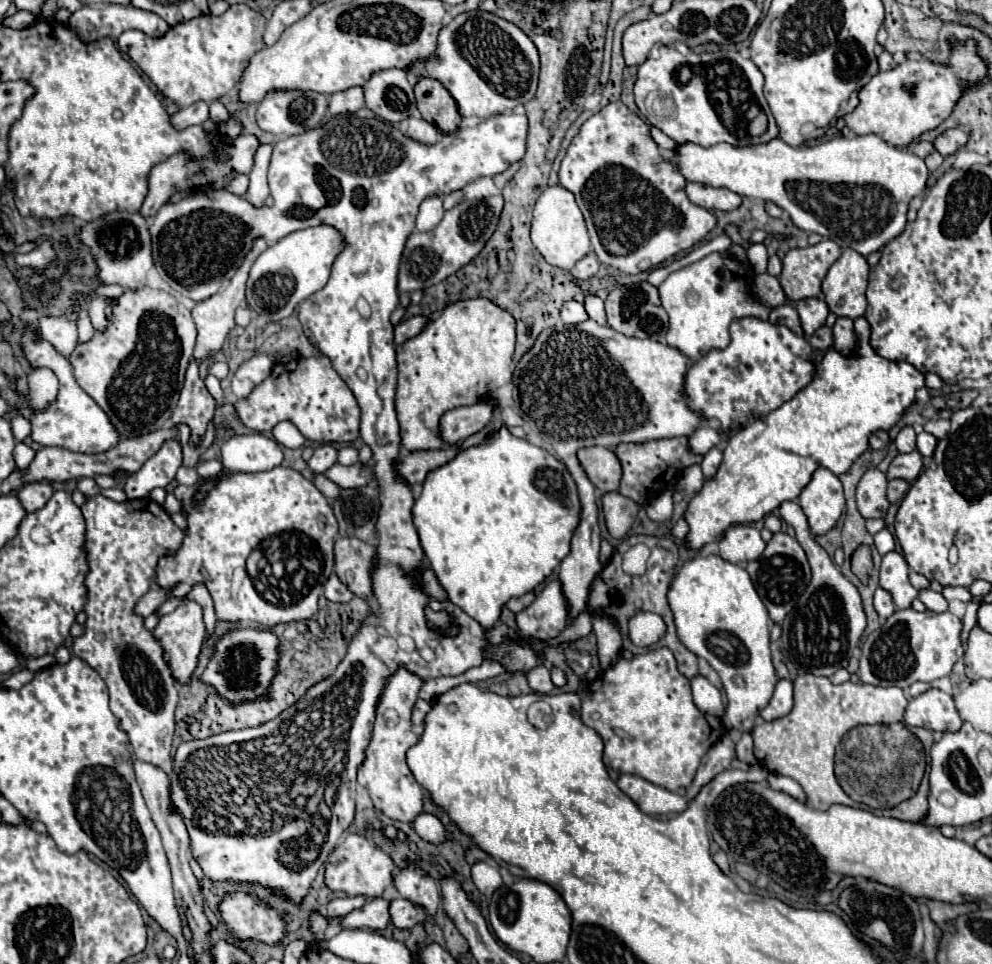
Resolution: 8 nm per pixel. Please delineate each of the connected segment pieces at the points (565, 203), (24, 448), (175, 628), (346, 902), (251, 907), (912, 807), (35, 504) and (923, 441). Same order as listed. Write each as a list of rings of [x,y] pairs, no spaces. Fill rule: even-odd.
[[[553,186],[553,188],[547,188],[539,196],[535,210],[533,210],[531,240],[549,264],[559,266],[563,270],[571,270],[585,254],[589,254],[591,242],[589,242],[589,234],[585,228],[585,220],[583,220],[583,214],[581,214],[573,194],[567,188]]]
[[[17,442],[15,444],[15,450],[13,450],[13,457],[16,467],[20,470],[24,470],[25,466],[32,462],[35,457],[35,450],[31,446],[27,446],[25,442]]]
[[[185,602],[185,604],[181,604],[175,612],[163,616],[153,632],[155,632],[155,638],[161,642],[161,646],[165,650],[165,660],[171,662],[173,676],[177,678],[179,684],[185,684],[189,680],[191,672],[197,666],[197,656],[199,656],[201,640],[203,640],[203,632],[205,632],[201,606],[197,602]]]
[[[345,896],[345,898],[335,898],[327,904],[327,914],[329,916],[345,916],[361,906],[365,906],[367,898],[365,896]]]
[[[235,894],[233,898],[225,896],[221,902],[221,916],[239,940],[257,938],[275,944],[285,938],[283,918],[267,904],[255,902],[249,894]]]
[[[919,788],[917,794],[905,802],[901,802],[901,806],[895,806],[893,810],[879,810],[877,814],[891,816],[897,820],[921,822],[927,816],[927,794],[929,794],[929,788]]]
[[[33,482],[25,484],[17,496],[21,498],[21,504],[25,506],[27,512],[35,512],[41,506],[47,504],[47,500],[53,496],[53,486],[49,482]]]
[[[921,432],[917,436],[917,450],[923,454],[923,456],[931,456],[933,450],[935,450],[935,444],[937,444],[937,438],[927,434],[927,432]]]

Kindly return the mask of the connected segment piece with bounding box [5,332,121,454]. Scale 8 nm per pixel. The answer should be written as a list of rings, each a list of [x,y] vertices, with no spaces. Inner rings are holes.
[[[25,332],[23,336],[23,350],[27,354],[27,360],[31,362],[31,366],[35,368],[51,368],[57,378],[59,378],[59,394],[57,400],[47,408],[47,412],[31,412],[29,400],[19,396],[15,390],[5,390],[5,398],[9,398],[9,406],[17,408],[21,412],[21,416],[31,420],[31,438],[35,442],[39,442],[41,446],[59,446],[71,452],[81,452],[81,454],[97,454],[97,452],[107,452],[109,448],[117,446],[121,440],[121,434],[117,432],[117,428],[111,424],[109,416],[99,408],[99,404],[77,384],[75,376],[73,376],[73,368],[71,364],[65,360],[65,356],[61,356],[47,340],[35,336],[33,332]]]

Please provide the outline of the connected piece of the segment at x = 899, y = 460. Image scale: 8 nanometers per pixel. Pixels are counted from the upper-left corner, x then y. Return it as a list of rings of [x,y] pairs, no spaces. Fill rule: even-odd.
[[[915,450],[915,452],[909,452],[909,454],[897,454],[893,458],[893,462],[889,464],[889,470],[887,470],[887,480],[895,480],[895,478],[901,478],[901,480],[907,480],[907,482],[913,482],[919,472],[921,472],[921,460],[923,456]]]

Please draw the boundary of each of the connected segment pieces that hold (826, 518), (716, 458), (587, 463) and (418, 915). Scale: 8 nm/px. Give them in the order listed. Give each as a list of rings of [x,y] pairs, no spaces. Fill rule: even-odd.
[[[817,468],[799,494],[799,504],[809,520],[813,536],[827,534],[845,510],[841,480],[827,468]]]
[[[711,448],[705,456],[703,456],[703,462],[701,462],[701,470],[703,470],[703,476],[705,480],[713,478],[721,466],[721,460],[723,460],[723,452],[719,448]]]
[[[593,446],[579,450],[579,460],[589,476],[589,480],[601,490],[601,492],[615,492],[621,482],[621,462],[617,454],[609,448]]]
[[[405,898],[391,900],[391,922],[393,922],[393,926],[413,928],[415,924],[423,922],[425,918],[427,918],[427,912],[423,906],[417,906]]]

